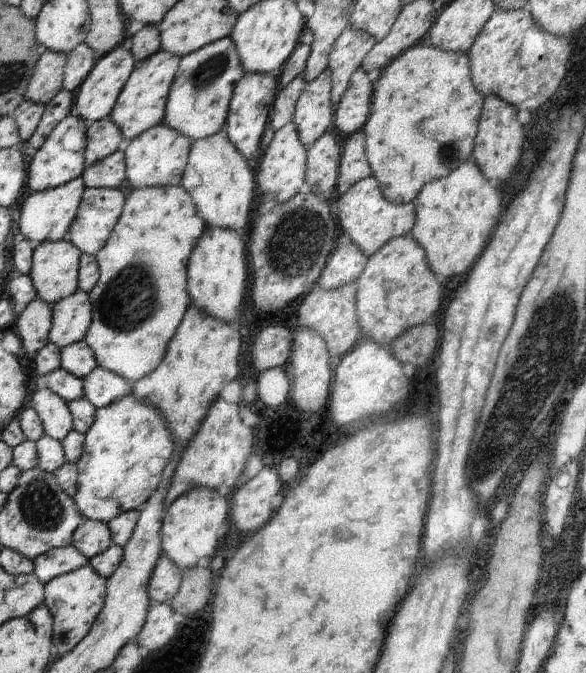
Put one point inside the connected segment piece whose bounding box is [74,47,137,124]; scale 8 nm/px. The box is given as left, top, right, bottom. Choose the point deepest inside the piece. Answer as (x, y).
(96, 99)

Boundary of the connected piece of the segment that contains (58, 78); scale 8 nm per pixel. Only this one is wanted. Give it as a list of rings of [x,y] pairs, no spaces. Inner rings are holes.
[[[47,50],[40,57],[35,76],[30,83],[26,100],[47,105],[64,90],[65,68],[68,66],[66,54]]]

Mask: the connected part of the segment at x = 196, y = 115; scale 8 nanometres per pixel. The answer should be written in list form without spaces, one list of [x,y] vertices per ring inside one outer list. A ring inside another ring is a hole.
[[[231,37],[183,57],[169,94],[164,123],[193,142],[221,134],[228,125],[233,94],[244,74],[244,64]]]

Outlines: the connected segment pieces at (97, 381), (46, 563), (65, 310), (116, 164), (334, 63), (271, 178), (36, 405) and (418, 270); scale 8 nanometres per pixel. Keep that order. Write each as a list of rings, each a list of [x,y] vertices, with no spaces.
[[[99,366],[85,378],[85,397],[98,409],[133,394],[133,383]]]
[[[71,545],[62,549],[50,550],[46,555],[37,557],[34,560],[36,569],[35,574],[45,585],[61,575],[80,569],[82,566],[89,565],[90,560],[81,554],[77,547]]]
[[[79,291],[73,297],[53,306],[53,328],[50,341],[65,348],[85,341],[93,320],[93,302],[89,293]]]
[[[122,147],[117,153],[105,158],[103,162],[97,162],[95,166],[89,166],[87,170],[84,171],[82,178],[84,179],[84,184],[86,188],[107,188],[107,189],[120,189],[127,177],[127,158],[124,152],[124,147]]]
[[[349,27],[336,43],[329,66],[333,70],[333,102],[339,105],[352,84],[352,77],[364,65],[377,45],[377,38],[365,30]]]
[[[295,122],[275,132],[260,164],[258,189],[263,196],[277,198],[277,202],[289,202],[300,194],[306,183],[309,148],[301,141],[300,128]]]
[[[49,388],[34,392],[29,407],[33,407],[41,415],[47,435],[63,442],[74,430],[74,418],[69,403]]]
[[[411,233],[405,234],[405,236],[399,236],[399,238],[393,238],[393,241],[387,242],[387,244],[385,244],[379,252],[373,254],[373,256],[369,256],[367,260],[367,267],[363,270],[363,274],[359,276],[359,280],[356,282],[357,308],[360,316],[360,329],[362,330],[363,338],[373,340],[385,348],[391,348],[391,344],[396,338],[399,338],[403,333],[406,333],[413,327],[427,323],[431,316],[435,316],[435,314],[441,310],[441,300],[443,300],[443,290],[441,290],[441,286],[443,286],[443,284],[445,284],[445,281],[437,276],[436,272],[433,271],[431,264],[429,264],[425,248],[421,246],[415,238],[413,238]]]

